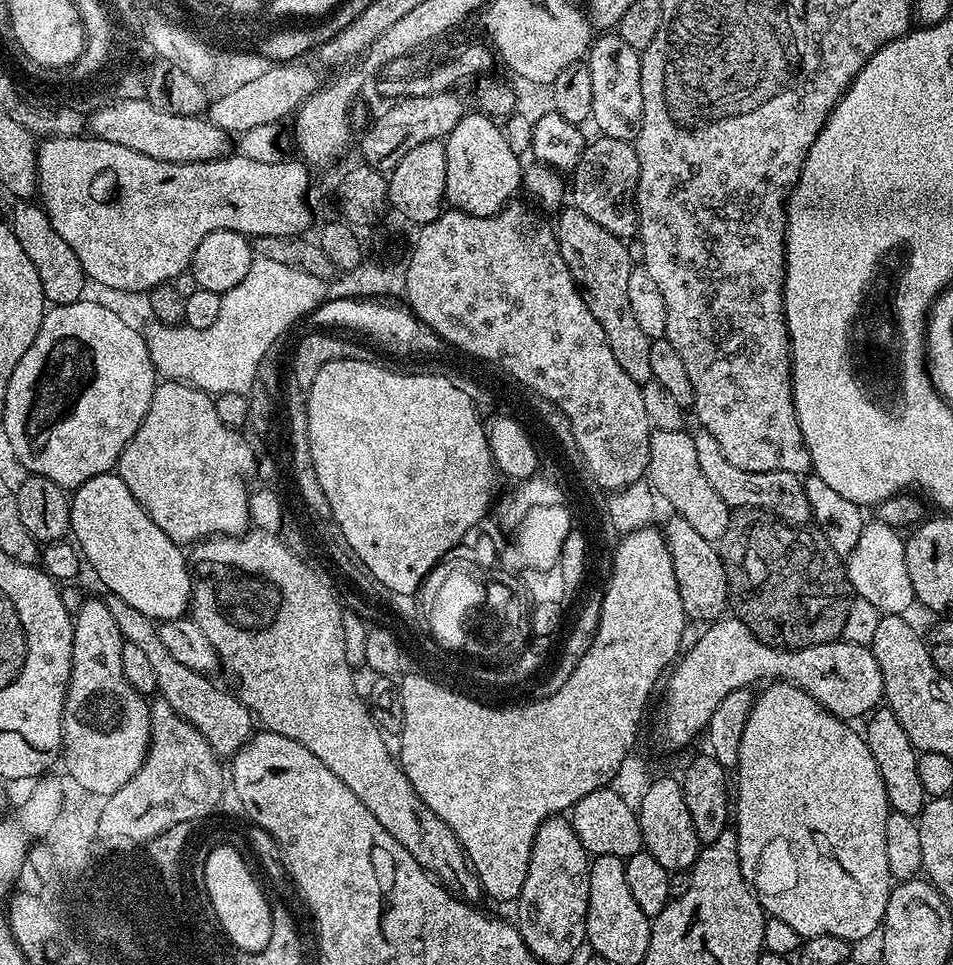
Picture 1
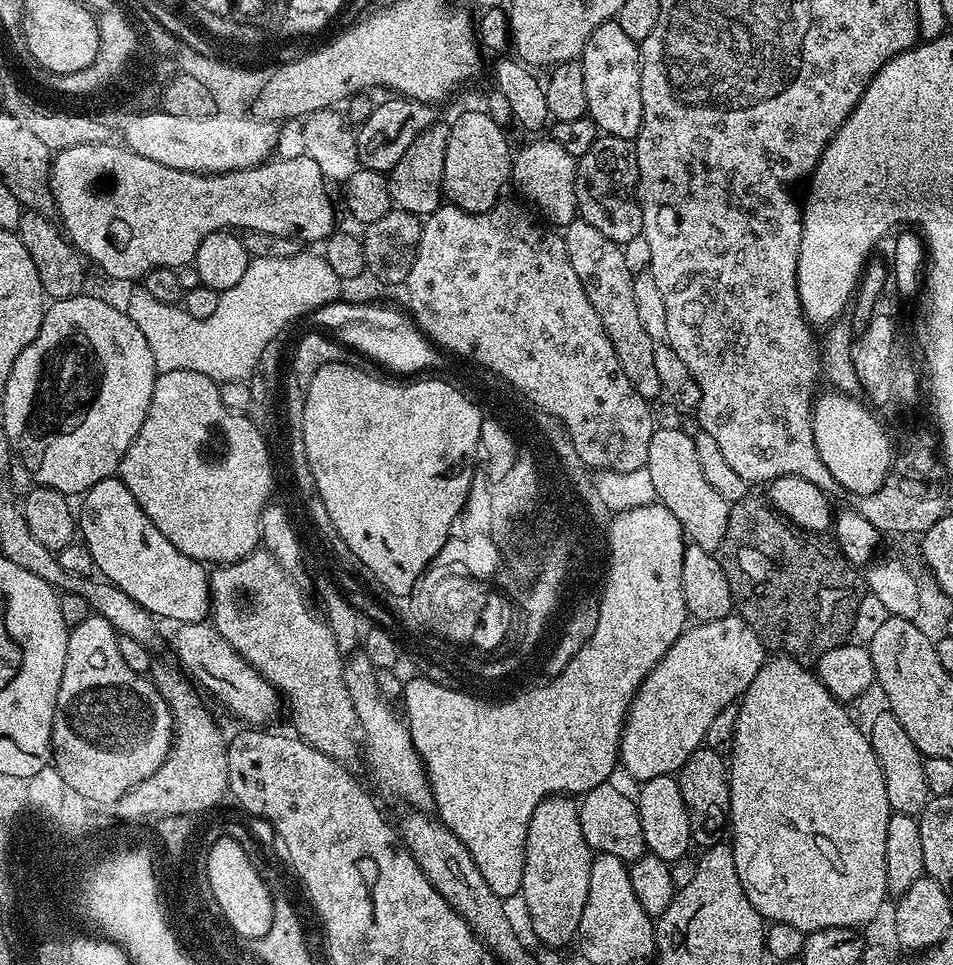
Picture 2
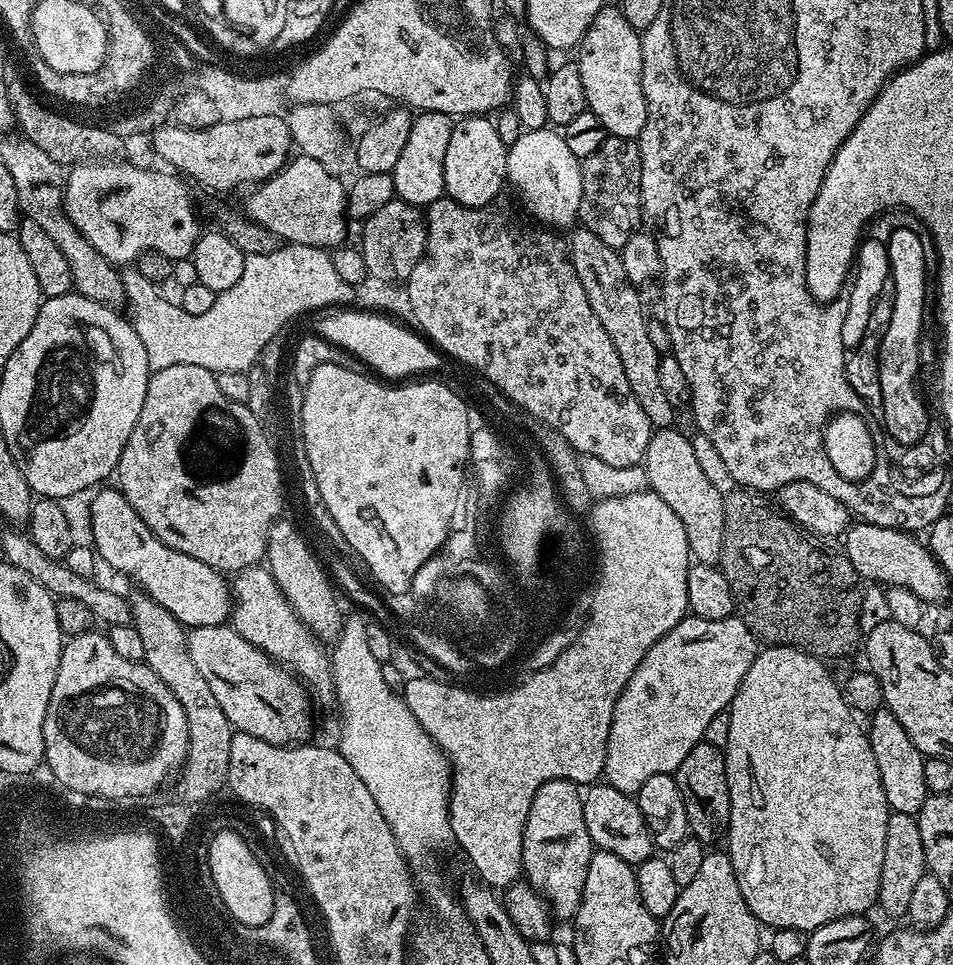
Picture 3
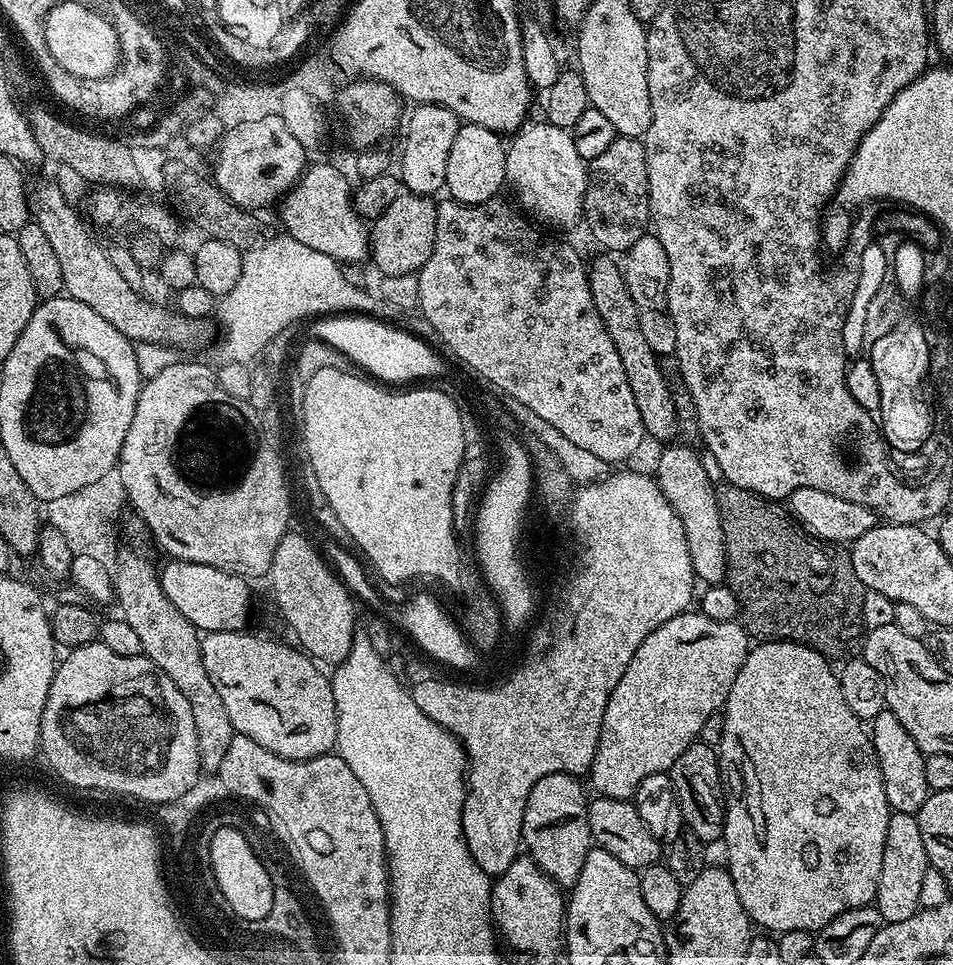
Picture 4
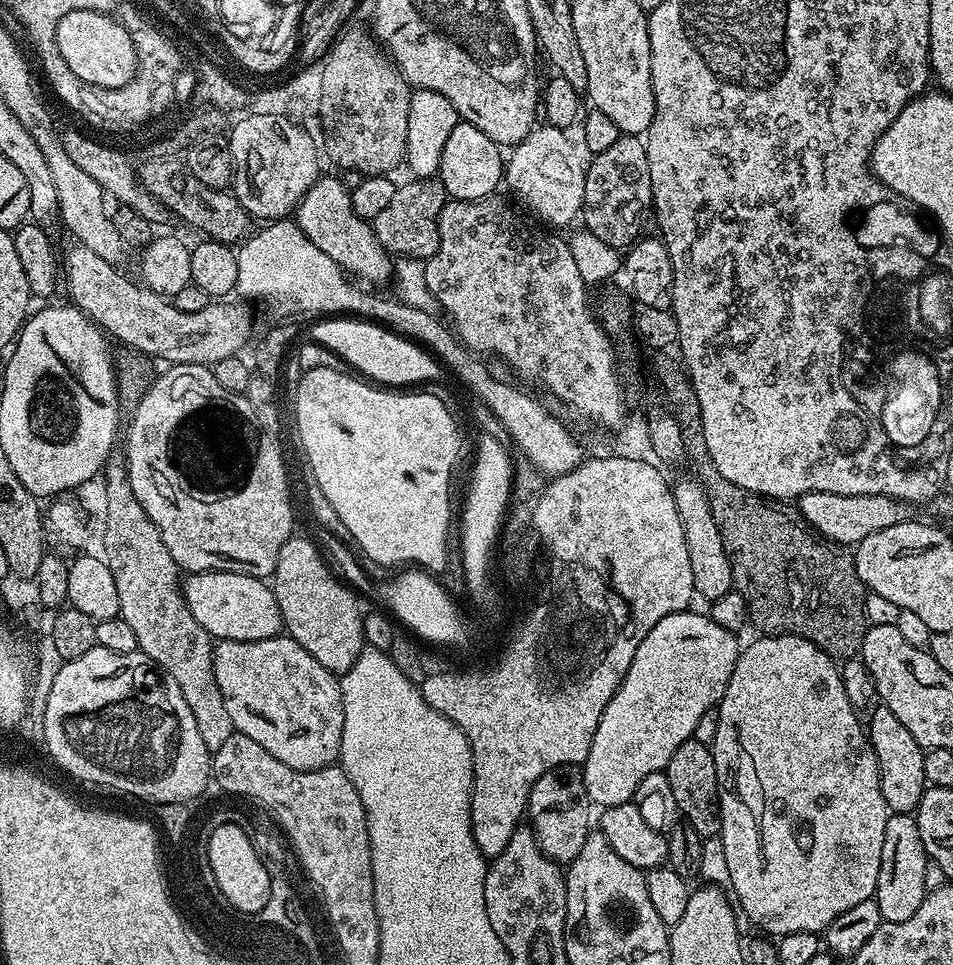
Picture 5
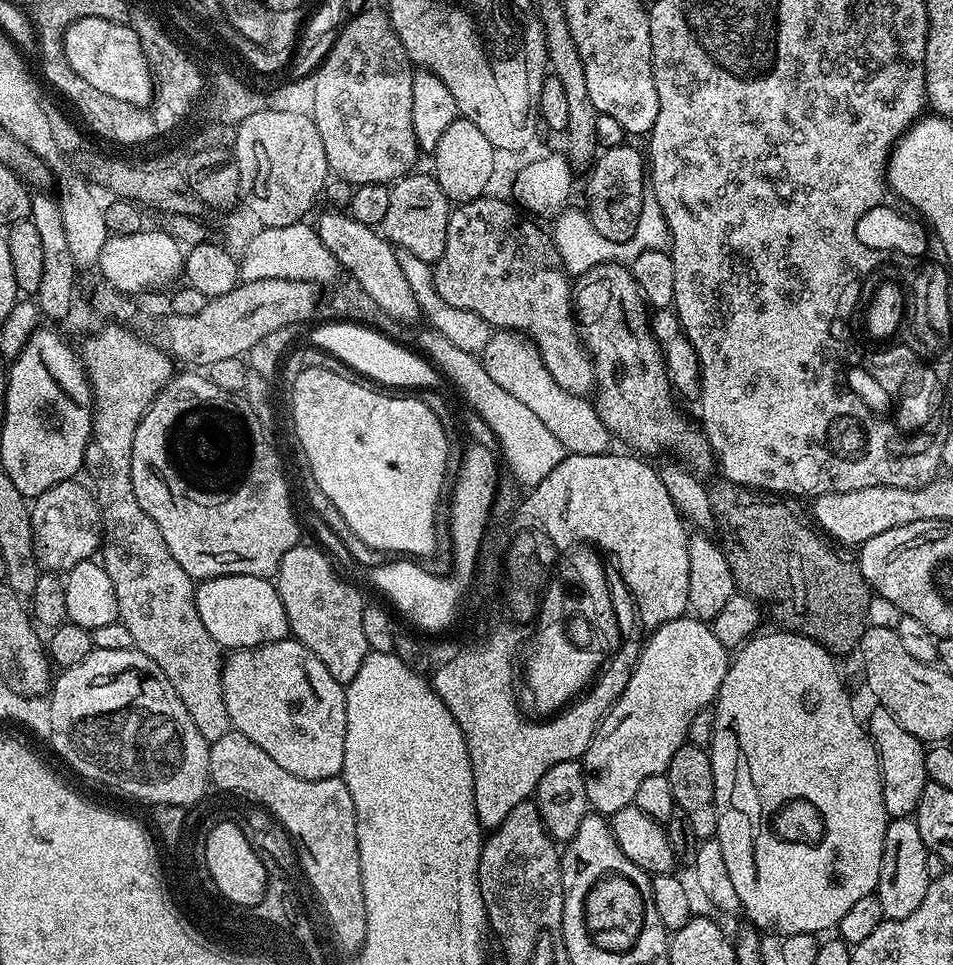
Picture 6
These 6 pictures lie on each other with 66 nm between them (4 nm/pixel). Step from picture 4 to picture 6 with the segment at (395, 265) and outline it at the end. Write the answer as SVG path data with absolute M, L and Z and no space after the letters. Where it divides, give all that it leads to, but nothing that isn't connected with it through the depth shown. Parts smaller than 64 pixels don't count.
M406 175L391 185L390 207L386 210L382 232L389 244L408 250L422 262L432 266L438 258L442 258L442 250L446 250L450 201L446 198L442 186L438 186L435 175L416 175Z

